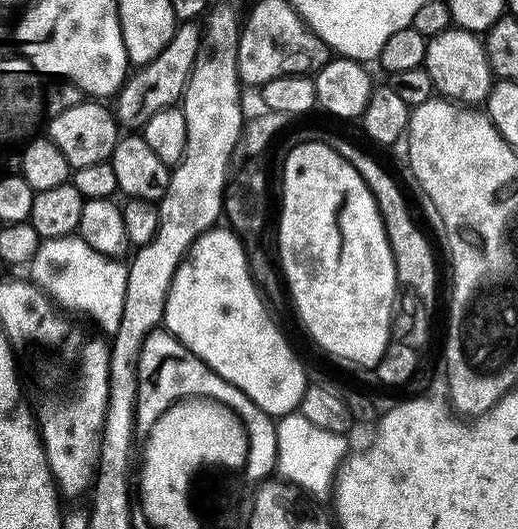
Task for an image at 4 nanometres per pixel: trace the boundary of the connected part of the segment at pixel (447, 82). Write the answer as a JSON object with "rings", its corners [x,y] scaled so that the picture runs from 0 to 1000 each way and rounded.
{"rings":[[[871,53],[849,60],[822,83],[822,113],[819,119],[826,144],[834,144],[834,159],[847,180],[886,197],[936,195],[946,176],[950,142],[938,112],[938,89],[921,62]]]}

